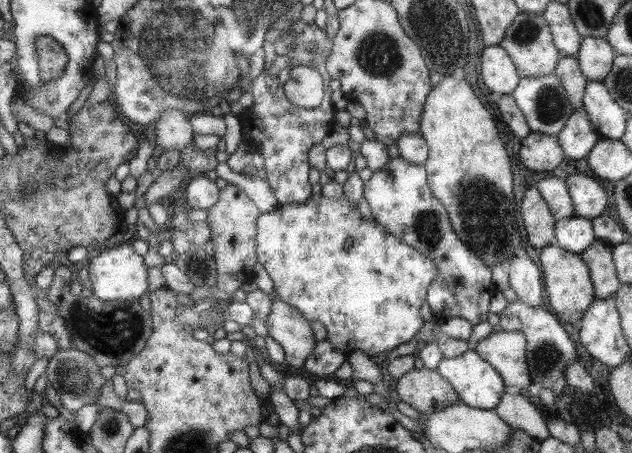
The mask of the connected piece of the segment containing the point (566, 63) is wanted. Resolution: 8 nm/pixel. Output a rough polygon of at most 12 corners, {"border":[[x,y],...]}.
{"border":[[562,55],[553,75],[575,110],[588,86],[579,57]]}

